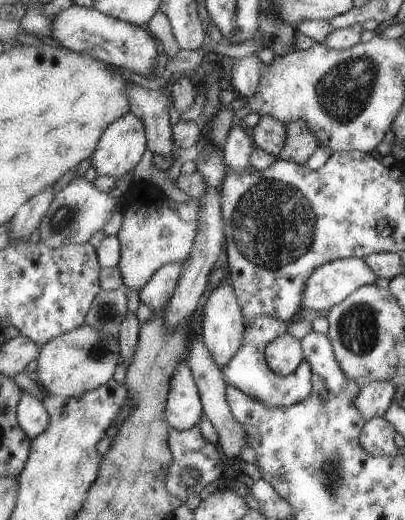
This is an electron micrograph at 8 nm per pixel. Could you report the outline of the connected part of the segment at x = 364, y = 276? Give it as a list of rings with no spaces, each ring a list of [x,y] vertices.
[[[341,258],[318,265],[305,280],[300,307],[328,311],[352,291],[373,284],[376,278],[361,258]]]

